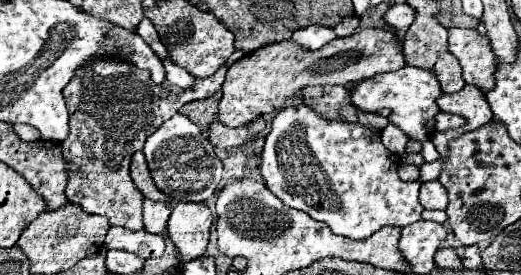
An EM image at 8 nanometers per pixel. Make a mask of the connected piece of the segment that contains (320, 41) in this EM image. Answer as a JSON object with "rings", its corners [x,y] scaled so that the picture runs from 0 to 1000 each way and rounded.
{"rings":[[[597,91],[585,105],[574,105],[562,120],[562,149],[570,149],[574,164],[605,185],[616,178],[620,164],[628,164],[635,142],[643,142],[643,113],[616,98],[616,91]]]}

